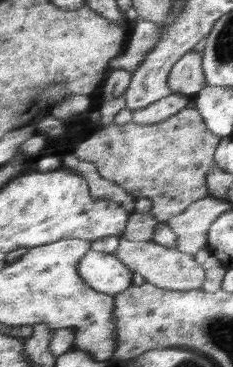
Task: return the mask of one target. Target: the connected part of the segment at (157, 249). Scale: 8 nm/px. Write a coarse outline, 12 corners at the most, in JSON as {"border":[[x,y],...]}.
{"border":[[120,239],[113,255],[149,283],[199,289],[194,255],[153,240]]}

